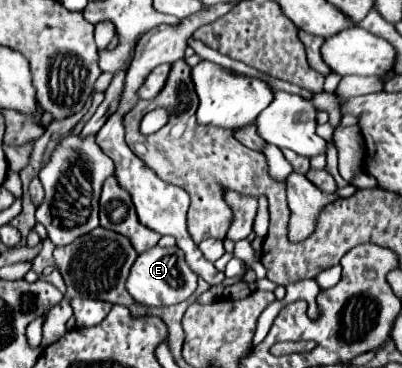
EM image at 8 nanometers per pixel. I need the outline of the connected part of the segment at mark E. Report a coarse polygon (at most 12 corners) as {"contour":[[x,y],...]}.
{"contour":[[179,248],[139,254],[127,292],[143,306],[171,306],[197,288]]}

